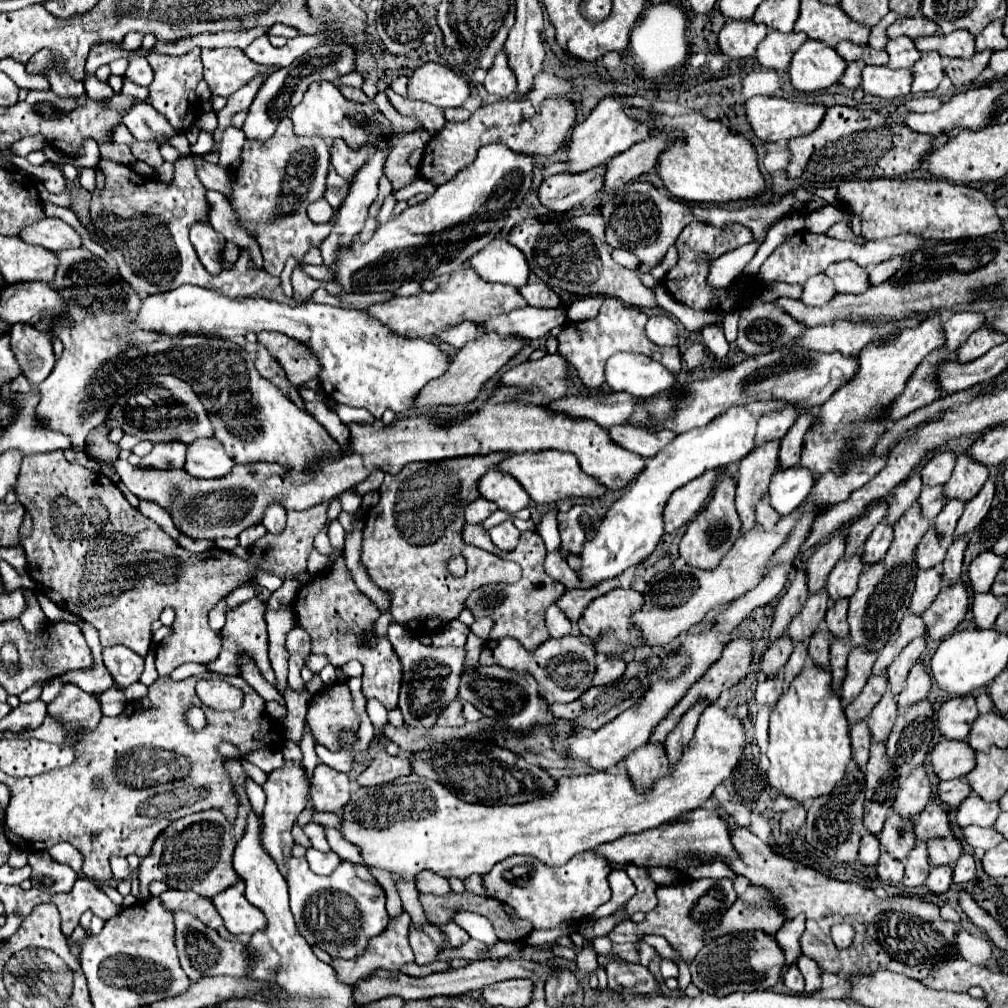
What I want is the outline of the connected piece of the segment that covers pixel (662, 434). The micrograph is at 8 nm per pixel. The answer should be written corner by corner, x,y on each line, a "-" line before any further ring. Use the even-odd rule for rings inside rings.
630,425
608,427
608,435
616,445
624,447
626,451
634,451
636,455
646,459
656,455
666,443
670,443
670,439
674,439
672,431
658,431
658,435
648,435
648,431
638,431

